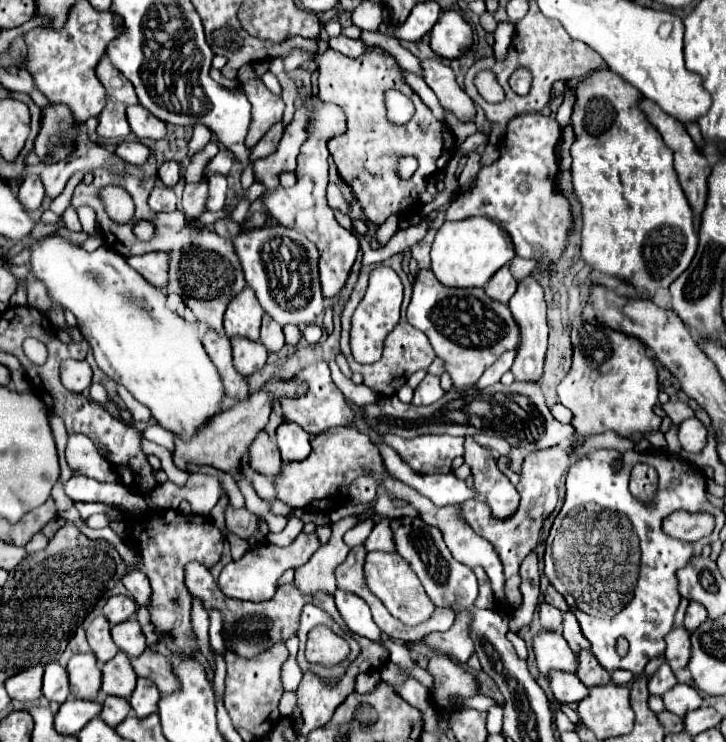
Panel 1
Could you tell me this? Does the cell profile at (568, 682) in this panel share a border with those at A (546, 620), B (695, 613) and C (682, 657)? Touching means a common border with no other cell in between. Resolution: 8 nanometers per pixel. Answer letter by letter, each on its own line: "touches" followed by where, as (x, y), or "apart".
A: apart
B: apart
C: apart

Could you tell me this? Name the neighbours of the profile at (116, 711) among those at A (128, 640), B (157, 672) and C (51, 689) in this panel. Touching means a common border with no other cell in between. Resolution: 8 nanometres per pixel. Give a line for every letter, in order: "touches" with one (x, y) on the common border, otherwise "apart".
A: apart
B: apart
C: apart

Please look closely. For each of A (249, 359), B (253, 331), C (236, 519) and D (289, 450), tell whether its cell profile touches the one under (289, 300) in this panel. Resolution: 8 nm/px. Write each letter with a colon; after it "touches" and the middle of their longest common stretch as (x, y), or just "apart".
A: apart
B: touches (257, 298)
C: apart
D: apart

